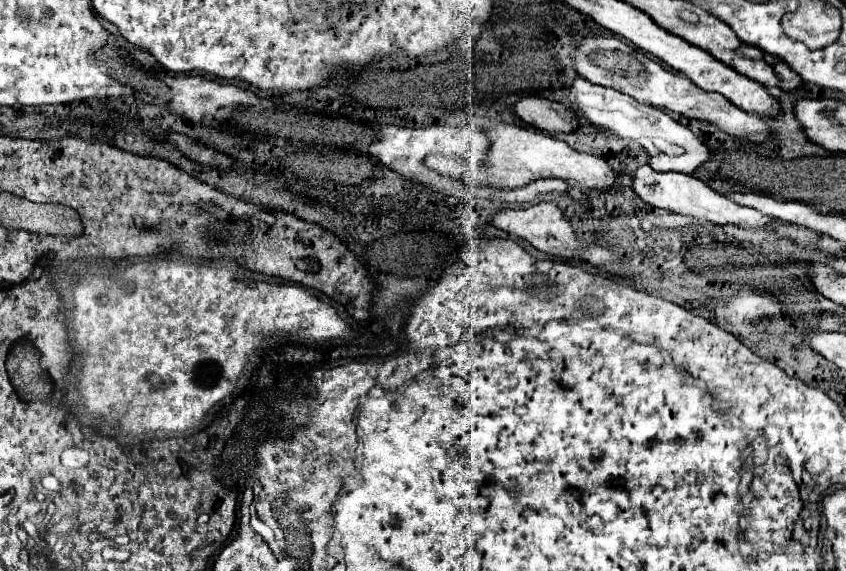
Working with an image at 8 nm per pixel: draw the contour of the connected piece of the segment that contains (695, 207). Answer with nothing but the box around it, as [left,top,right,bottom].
[633,165,773,229]

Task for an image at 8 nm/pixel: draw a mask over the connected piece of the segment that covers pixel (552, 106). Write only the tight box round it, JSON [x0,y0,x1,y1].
[513,95,577,133]

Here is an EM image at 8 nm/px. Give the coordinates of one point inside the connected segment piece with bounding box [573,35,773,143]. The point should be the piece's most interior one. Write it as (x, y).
(606, 61)

